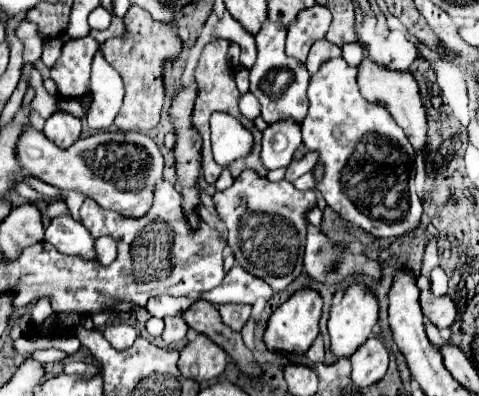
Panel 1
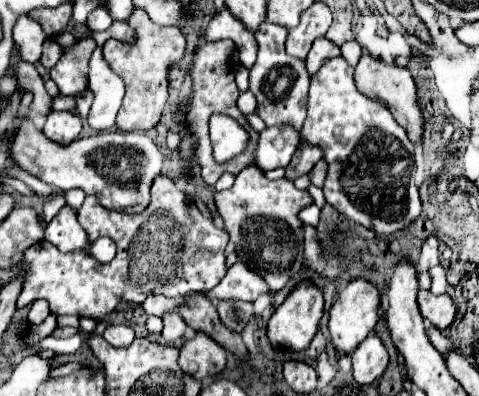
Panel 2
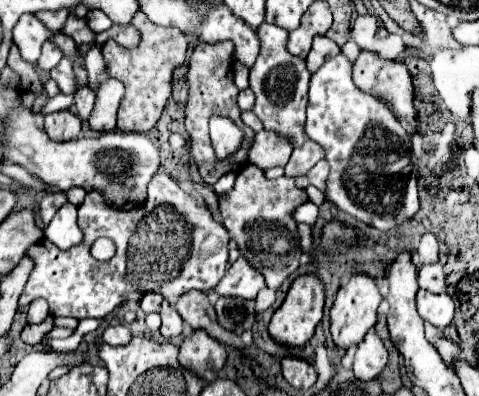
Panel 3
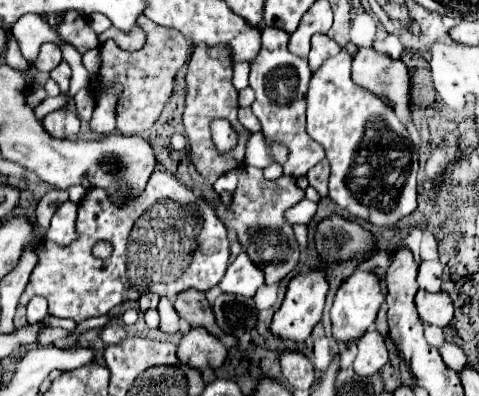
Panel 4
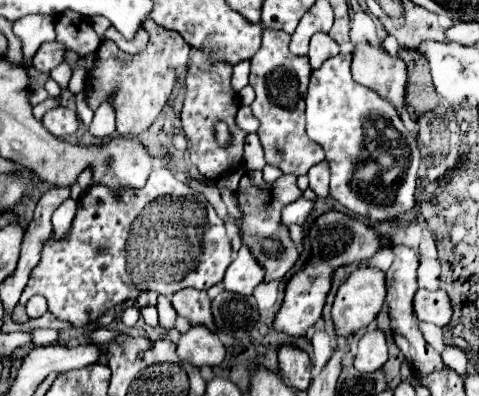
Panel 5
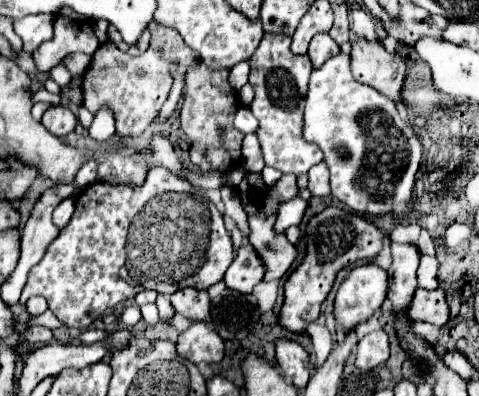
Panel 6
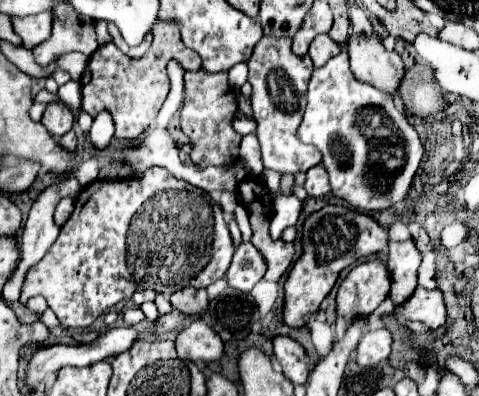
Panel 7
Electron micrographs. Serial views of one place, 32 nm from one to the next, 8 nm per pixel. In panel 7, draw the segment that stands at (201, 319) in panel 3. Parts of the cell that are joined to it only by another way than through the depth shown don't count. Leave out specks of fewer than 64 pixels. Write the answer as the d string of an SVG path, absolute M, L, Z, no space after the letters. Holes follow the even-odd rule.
M182 288L170 296L170 302L176 310L186 316L202 316L208 312L208 294L198 288Z

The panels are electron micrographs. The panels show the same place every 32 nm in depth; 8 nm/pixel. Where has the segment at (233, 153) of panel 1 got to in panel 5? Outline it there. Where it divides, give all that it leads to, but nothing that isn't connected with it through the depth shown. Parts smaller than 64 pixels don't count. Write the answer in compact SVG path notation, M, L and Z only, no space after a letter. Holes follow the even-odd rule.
M216 122L214 124L214 134L216 134L216 142L220 148L228 148L230 146L230 128L226 122Z

